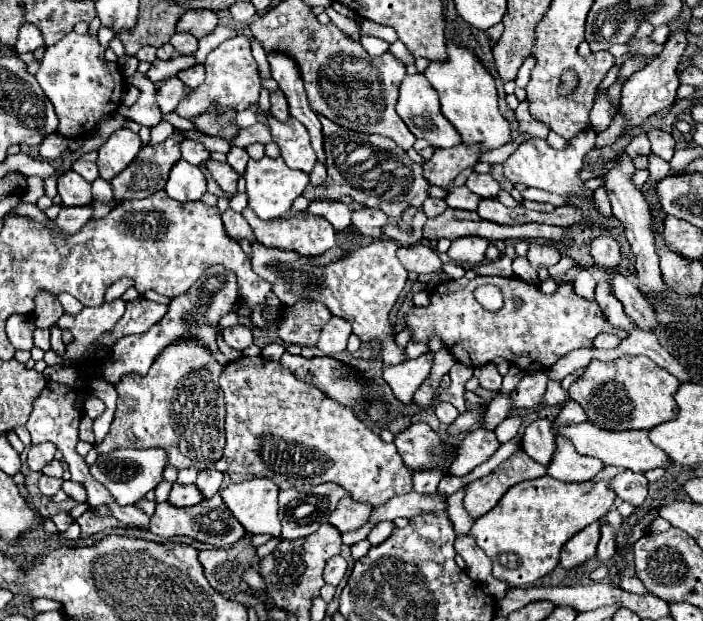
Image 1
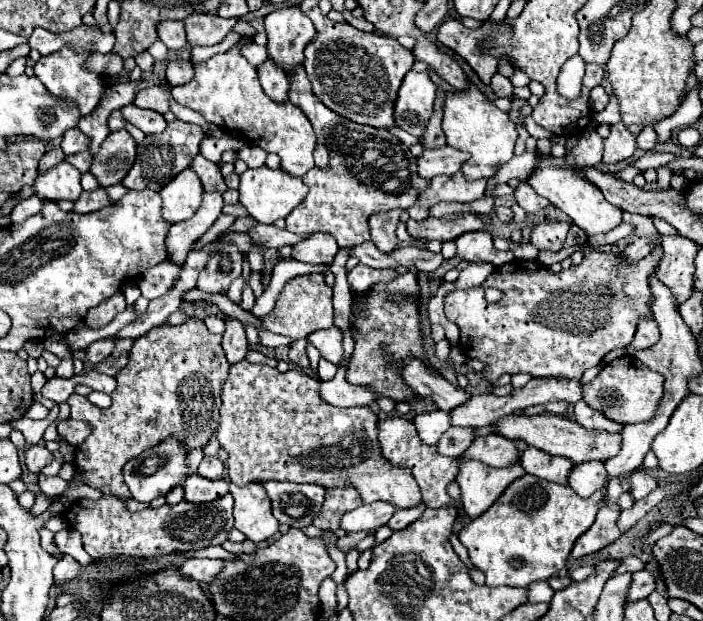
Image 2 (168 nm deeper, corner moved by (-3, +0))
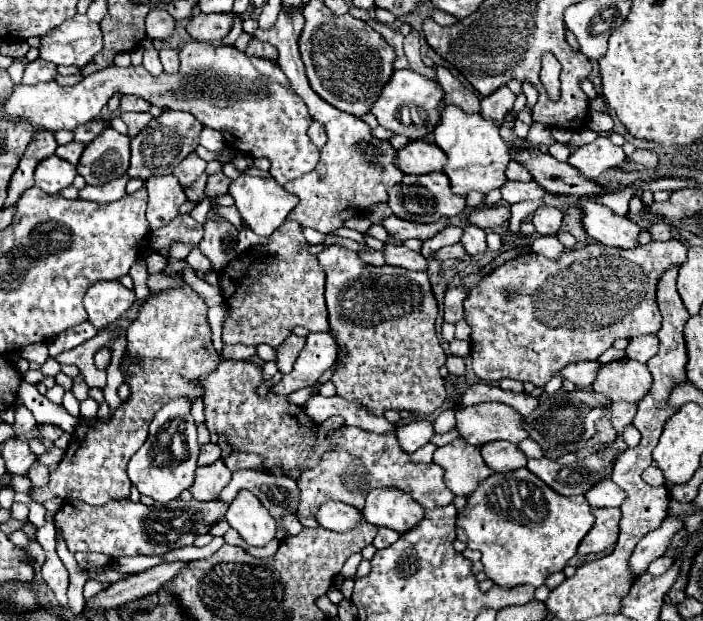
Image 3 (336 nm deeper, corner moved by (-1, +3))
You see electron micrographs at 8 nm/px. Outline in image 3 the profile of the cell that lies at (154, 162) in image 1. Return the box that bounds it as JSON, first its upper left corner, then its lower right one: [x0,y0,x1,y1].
[127,111,203,181]

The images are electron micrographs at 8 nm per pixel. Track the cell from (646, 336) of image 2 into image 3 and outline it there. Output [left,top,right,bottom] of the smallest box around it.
[625,335,657,363]

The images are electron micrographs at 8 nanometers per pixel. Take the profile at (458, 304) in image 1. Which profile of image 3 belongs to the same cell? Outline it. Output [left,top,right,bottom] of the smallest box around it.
[463,239,687,387]

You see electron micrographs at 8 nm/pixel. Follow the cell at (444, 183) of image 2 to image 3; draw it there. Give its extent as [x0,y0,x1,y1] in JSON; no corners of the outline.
[389,173,465,223]

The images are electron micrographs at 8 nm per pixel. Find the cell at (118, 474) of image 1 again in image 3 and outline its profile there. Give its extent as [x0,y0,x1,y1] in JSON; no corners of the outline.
[127,399,199,503]

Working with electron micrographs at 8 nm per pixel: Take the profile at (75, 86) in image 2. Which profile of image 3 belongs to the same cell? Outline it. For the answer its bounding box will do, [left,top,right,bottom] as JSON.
[23,57,57,85]

